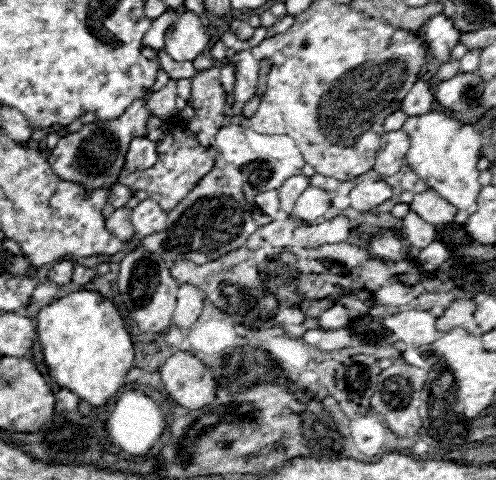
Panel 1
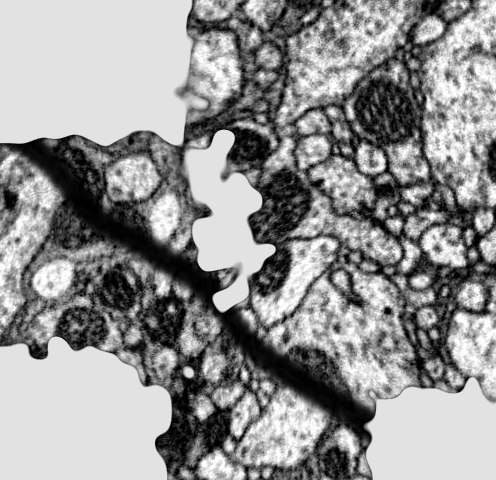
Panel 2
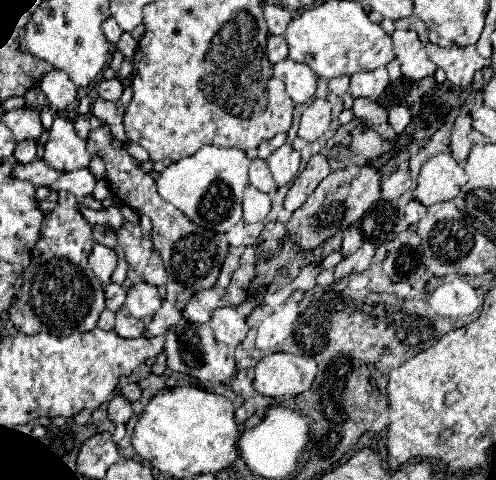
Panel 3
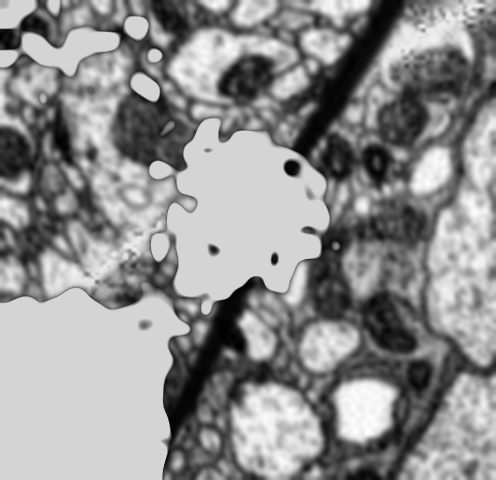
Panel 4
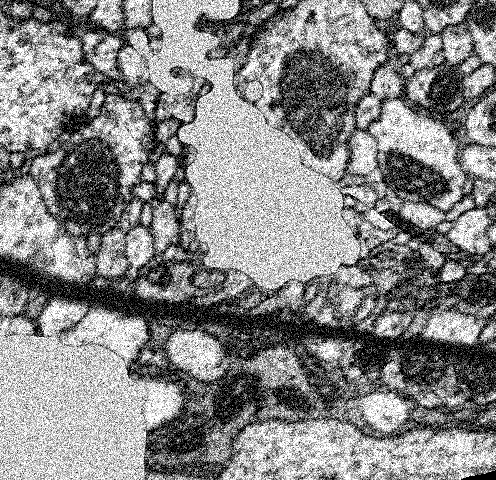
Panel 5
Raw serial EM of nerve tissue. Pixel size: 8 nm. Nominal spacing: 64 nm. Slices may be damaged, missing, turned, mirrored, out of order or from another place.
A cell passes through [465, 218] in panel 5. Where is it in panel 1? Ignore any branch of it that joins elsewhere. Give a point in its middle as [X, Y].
[482, 226]

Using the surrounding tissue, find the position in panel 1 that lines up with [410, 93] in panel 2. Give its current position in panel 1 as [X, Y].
[75, 132]

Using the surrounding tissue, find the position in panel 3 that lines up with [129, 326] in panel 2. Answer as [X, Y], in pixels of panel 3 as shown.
[411, 226]

